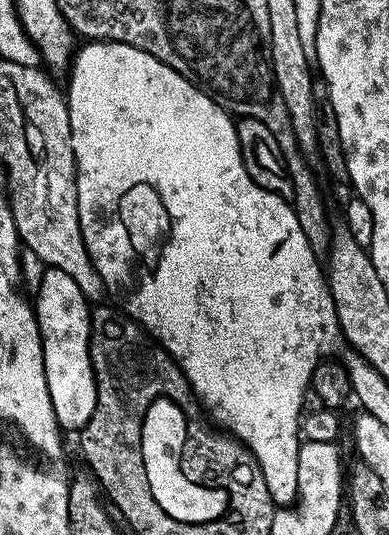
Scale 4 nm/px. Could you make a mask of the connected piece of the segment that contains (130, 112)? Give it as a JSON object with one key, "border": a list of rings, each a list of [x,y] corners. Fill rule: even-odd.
{"border":[[[90,40],[86,47],[79,49],[69,67],[70,90],[66,94],[66,107],[70,109],[70,135],[74,163],[78,165],[76,196],[80,212],[80,226],[88,252],[102,283],[111,295],[115,294],[117,305],[126,311],[159,346],[164,347],[178,362],[178,367],[190,382],[194,396],[204,407],[205,413],[215,423],[219,422],[223,431],[237,438],[258,461],[262,469],[264,484],[272,496],[275,507],[286,508],[297,499],[298,448],[300,445],[300,415],[302,397],[311,385],[314,369],[333,350],[340,346],[340,331],[334,301],[330,288],[326,285],[323,263],[319,255],[308,244],[300,220],[296,220],[293,205],[278,194],[268,192],[252,180],[248,168],[242,162],[242,154],[225,142],[226,133],[233,131],[235,119],[218,103],[208,97],[203,90],[192,85],[180,72],[168,68],[156,56],[140,48],[132,48],[119,42]]]}

